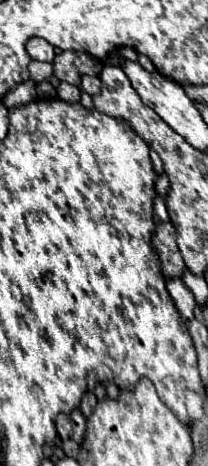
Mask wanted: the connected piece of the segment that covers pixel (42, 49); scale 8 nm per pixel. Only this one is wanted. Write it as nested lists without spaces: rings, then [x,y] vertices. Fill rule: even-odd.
[[[33,37],[27,41],[25,47],[27,47],[27,53],[31,55],[31,59],[37,59],[37,61],[53,61],[55,59],[53,45],[49,45],[45,39]]]

